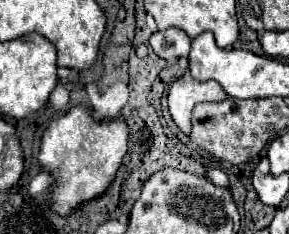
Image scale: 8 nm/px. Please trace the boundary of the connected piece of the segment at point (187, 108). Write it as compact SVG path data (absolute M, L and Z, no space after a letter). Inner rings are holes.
M188 72L178 78L168 92L168 108L172 114L172 120L176 126L190 134L192 128L192 108L200 102L222 102L226 100L226 92L222 92L222 86L218 82L200 82L194 80Z

